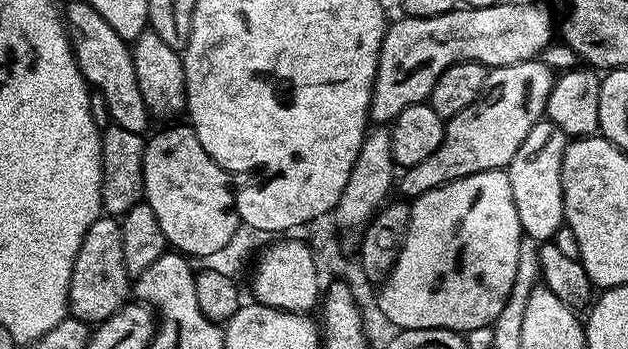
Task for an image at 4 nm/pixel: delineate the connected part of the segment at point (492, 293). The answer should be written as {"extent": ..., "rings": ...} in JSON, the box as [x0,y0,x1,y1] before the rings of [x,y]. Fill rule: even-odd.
{"extent":[378,169,523,331],"rings":[[[506,169],[482,170],[476,174],[468,174],[466,178],[458,178],[446,185],[436,186],[422,197],[417,198],[410,205],[410,226],[406,237],[402,240],[402,250],[398,252],[398,258],[393,271],[385,278],[386,286],[378,297],[378,305],[382,313],[403,329],[449,329],[451,331],[463,331],[462,329],[482,329],[493,326],[494,320],[504,311],[504,303],[508,303],[508,295],[512,291],[512,279],[516,279],[516,259],[520,259],[520,239],[523,236],[520,227],[520,215],[516,215],[516,203],[512,199],[512,183],[508,179]]]}

